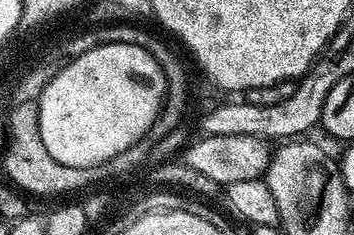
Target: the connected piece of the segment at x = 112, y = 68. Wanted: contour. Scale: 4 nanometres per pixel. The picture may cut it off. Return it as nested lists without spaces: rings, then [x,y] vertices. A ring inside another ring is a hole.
[[[101,44],[65,65],[44,86],[37,100],[41,141],[53,146],[52,152],[56,157],[76,163],[91,163],[93,157],[107,155],[117,159],[119,151],[137,142],[153,125],[163,108],[166,91],[166,77],[161,65],[145,49],[133,44]]]

